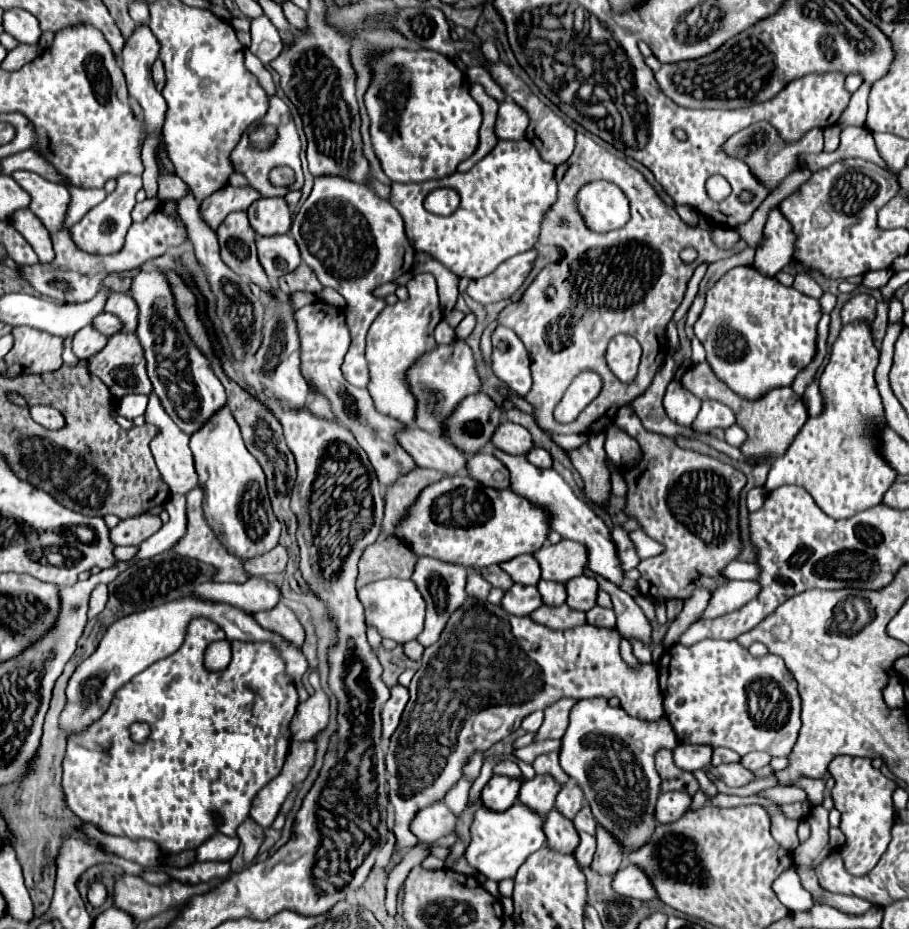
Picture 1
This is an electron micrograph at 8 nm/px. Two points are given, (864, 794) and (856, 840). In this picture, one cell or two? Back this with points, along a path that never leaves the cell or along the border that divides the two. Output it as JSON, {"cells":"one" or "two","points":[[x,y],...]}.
{"cells":"one","points":[[870,824]]}

